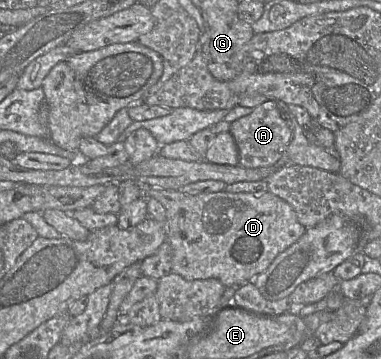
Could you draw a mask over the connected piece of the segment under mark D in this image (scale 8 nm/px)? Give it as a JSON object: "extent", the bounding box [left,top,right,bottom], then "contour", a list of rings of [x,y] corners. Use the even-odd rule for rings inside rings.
{"extent":[142,186,306,287],"contour":[[[142,186],[142,197],[144,197],[146,200],[147,198],[154,198],[164,206],[166,211],[166,240],[170,243],[172,248],[172,272],[179,274],[186,280],[215,278],[222,282],[226,287],[244,285],[245,283],[249,282],[253,276],[257,276],[258,274],[264,272],[273,262],[273,260],[277,257],[277,255],[286,250],[292,244],[294,244],[306,231],[306,228],[298,221],[296,212],[291,207],[291,205],[282,198],[269,191],[261,191],[254,193],[231,193],[227,192],[226,190],[223,190],[219,192],[189,195],[179,190]]]}

